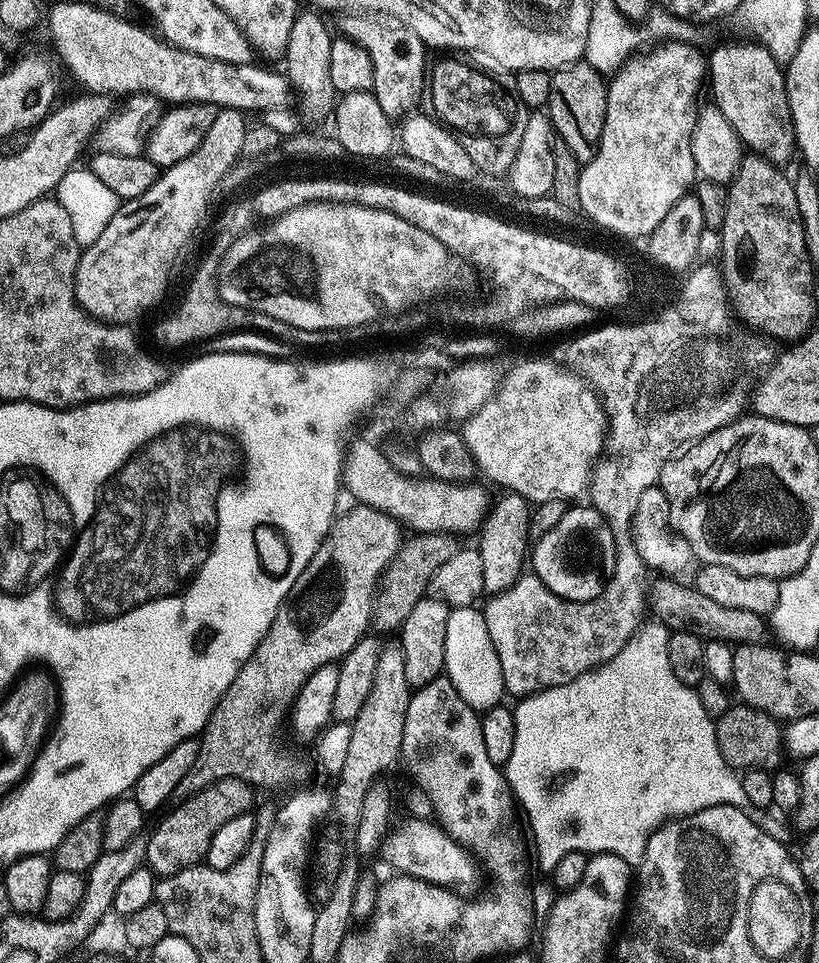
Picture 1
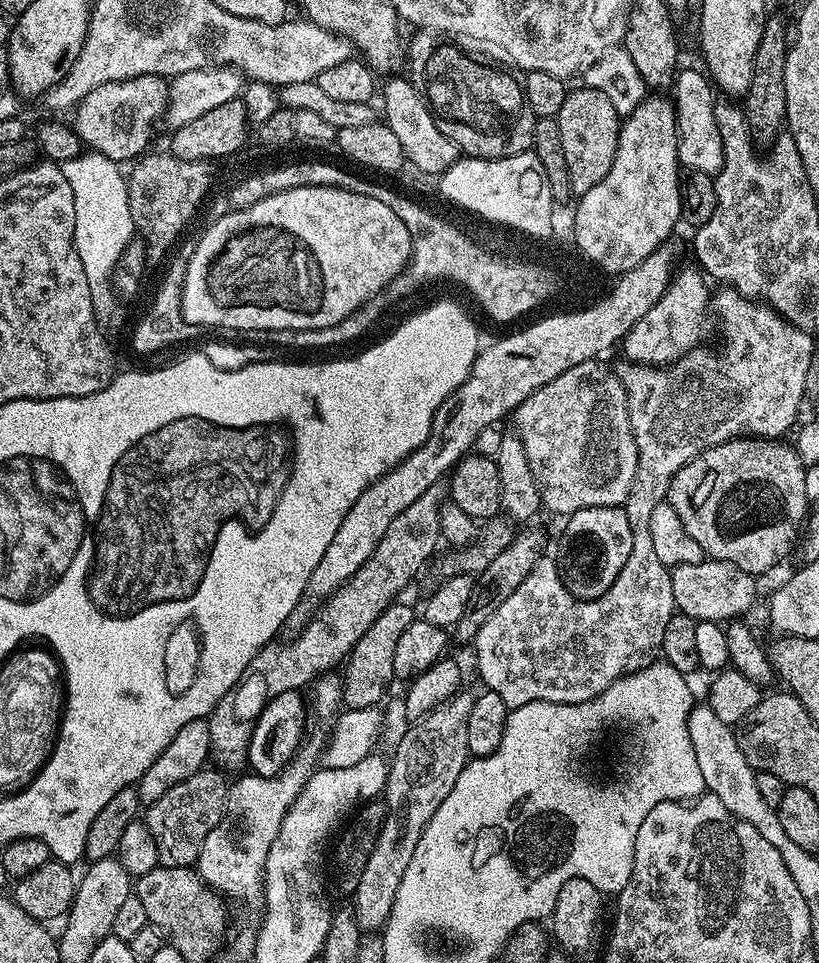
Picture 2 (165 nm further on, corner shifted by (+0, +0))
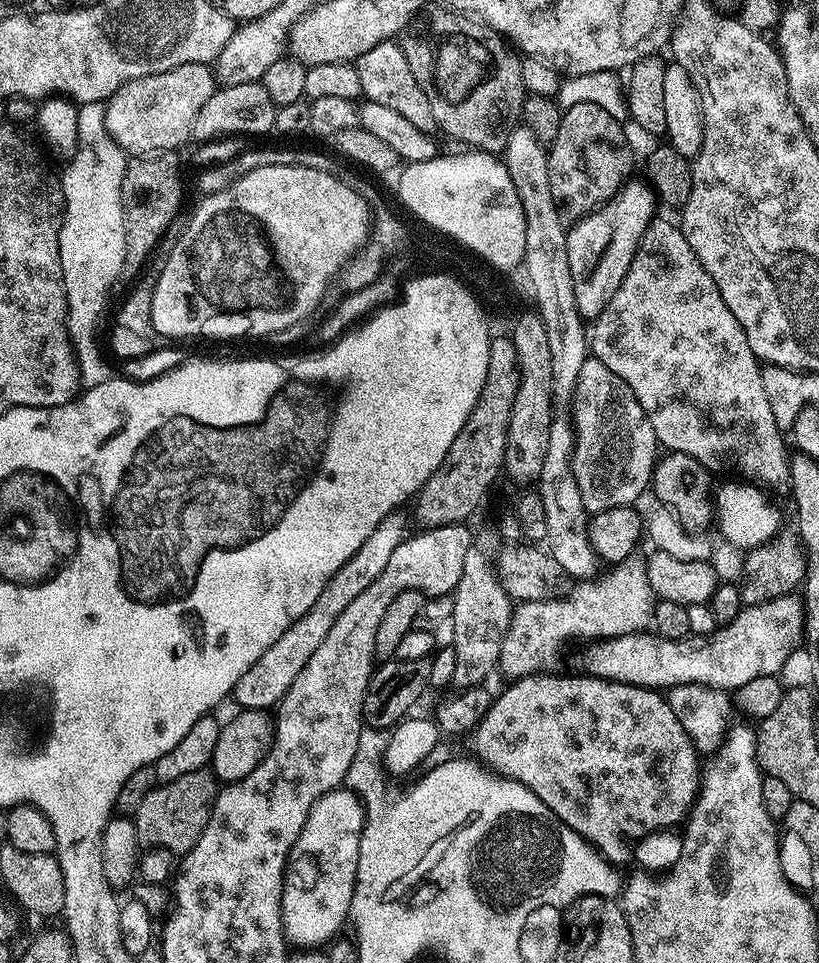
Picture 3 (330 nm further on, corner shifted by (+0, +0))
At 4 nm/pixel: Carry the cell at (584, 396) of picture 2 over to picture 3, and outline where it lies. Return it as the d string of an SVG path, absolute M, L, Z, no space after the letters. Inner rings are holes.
M590 358L582 362L580 377L570 395L571 404L570 420L576 436L572 450L572 474L582 496L584 509L595 514L602 510L635 505L635 500L643 492L647 493L652 483L652 470L658 459L658 441L654 426L650 426L642 406L634 398L634 390L630 390L630 386L626 386L626 382L622 382L622 378L618 378L618 374L610 370L610 366L606 366L601 360Z

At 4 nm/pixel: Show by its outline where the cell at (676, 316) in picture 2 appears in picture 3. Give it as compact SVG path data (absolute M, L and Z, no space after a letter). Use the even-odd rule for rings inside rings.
M653 219L648 225L646 234L642 234L642 242L630 262L630 270L626 278L622 278L622 286L610 298L610 302L602 310L602 314L596 317L590 328L590 352L597 360L601 360L630 390L634 390L634 398L642 406L650 426L654 426L654 434L661 445L665 444L668 452L681 452L690 458L694 458L709 473L715 472L737 472L737 477L751 482L760 488L772 492L787 493L790 488L789 480L792 474L792 465L790 463L790 448L786 443L786 436L782 433L781 425L774 422L774 410L770 406L770 398L766 398L766 386L764 385L764 373L762 371L761 361L750 350L750 342L746 342L746 334L742 326L738 326L738 318L730 314L730 306L722 302L722 294L718 294L718 286L714 286L714 278L706 274L702 262L698 262L698 254L690 250L690 242L686 242L683 232L675 223L668 220Z

